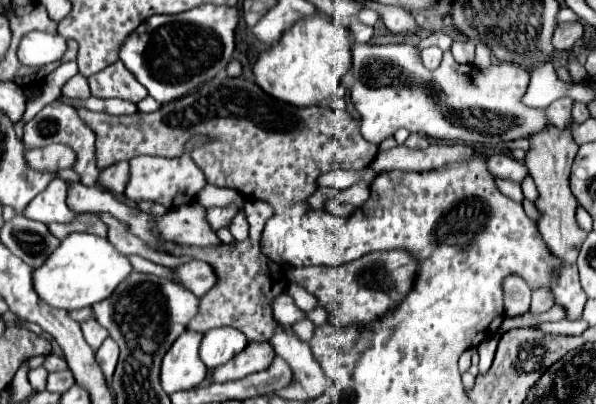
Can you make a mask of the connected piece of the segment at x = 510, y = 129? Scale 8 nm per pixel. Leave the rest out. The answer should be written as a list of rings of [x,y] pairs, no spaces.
[[[352,45],[354,83],[350,99],[360,113],[362,137],[374,145],[394,135],[400,127],[430,139],[458,139],[466,143],[496,145],[516,141],[554,125],[568,129],[574,125],[574,101],[562,97],[544,109],[526,107],[522,97],[530,83],[530,71],[516,63],[494,63],[480,71],[474,65],[460,65],[446,51],[438,69],[426,69],[416,45]]]

